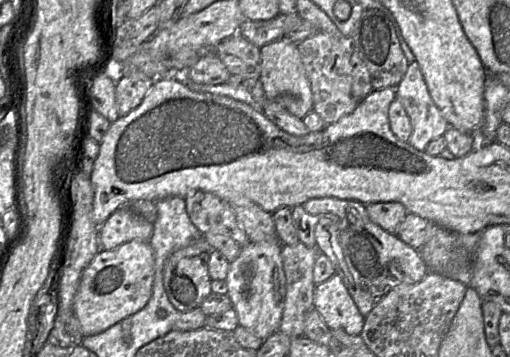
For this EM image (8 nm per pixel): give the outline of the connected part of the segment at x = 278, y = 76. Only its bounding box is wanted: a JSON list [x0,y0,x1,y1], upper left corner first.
[259,39,313,119]

